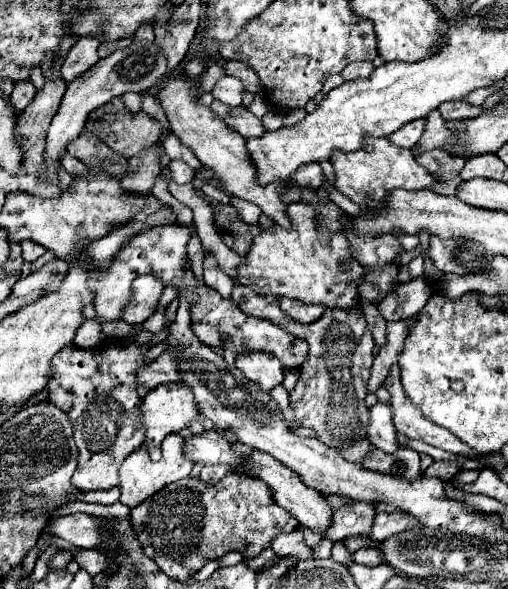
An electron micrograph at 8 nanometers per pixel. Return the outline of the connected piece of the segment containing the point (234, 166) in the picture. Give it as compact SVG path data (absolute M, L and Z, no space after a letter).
M171 75L165 87L157 93L157 99L171 123L171 131L199 157L203 167L215 171L217 179L221 181L221 185L227 189L229 195L259 205L263 213L269 215L277 225L285 229L291 227L289 215L287 215L287 203L283 203L283 197L293 187L293 183L271 183L267 187L261 187L257 183L257 177L255 177L257 169L247 153L245 139L237 131L229 129L227 123L211 111L211 107L197 103L193 89L183 75Z

